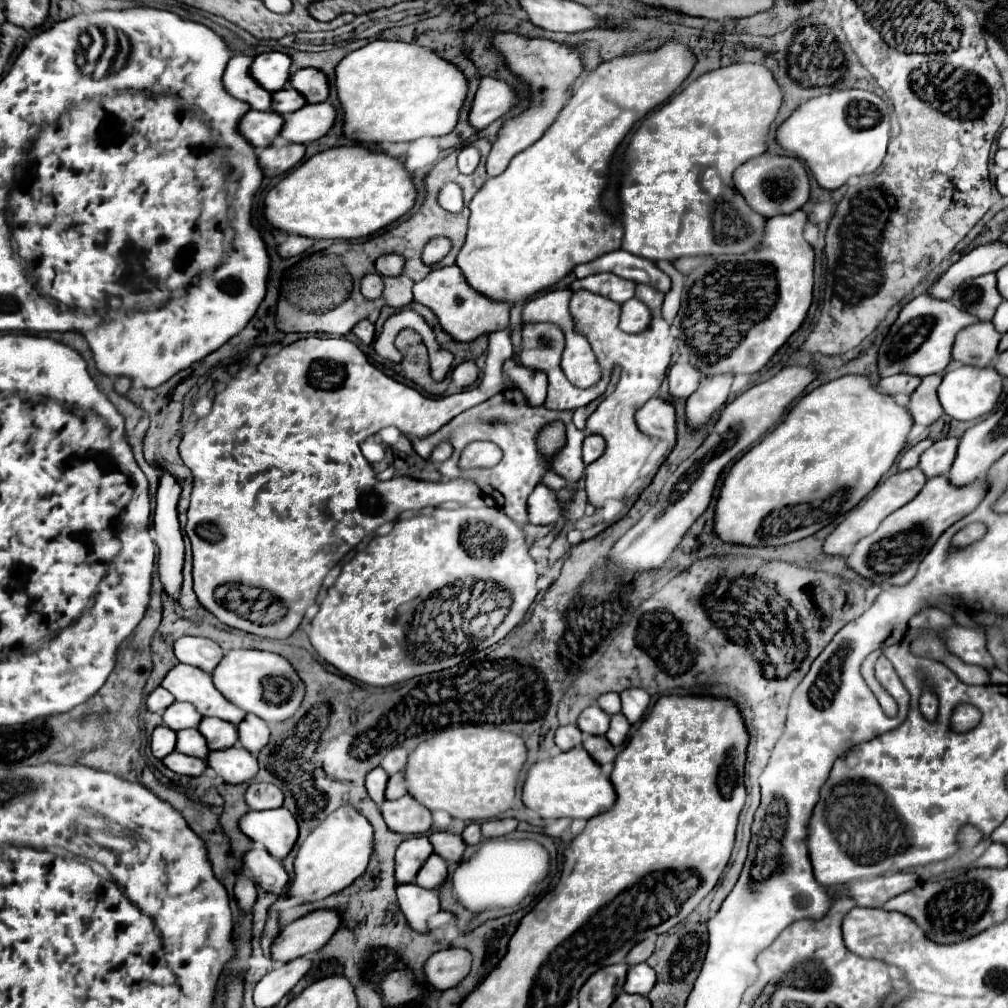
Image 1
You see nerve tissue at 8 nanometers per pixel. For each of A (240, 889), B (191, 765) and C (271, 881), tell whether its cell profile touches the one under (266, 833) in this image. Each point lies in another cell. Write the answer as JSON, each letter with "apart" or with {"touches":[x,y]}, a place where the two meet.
{"A":"apart","B":"apart","C":{"touches":[267,851]}}

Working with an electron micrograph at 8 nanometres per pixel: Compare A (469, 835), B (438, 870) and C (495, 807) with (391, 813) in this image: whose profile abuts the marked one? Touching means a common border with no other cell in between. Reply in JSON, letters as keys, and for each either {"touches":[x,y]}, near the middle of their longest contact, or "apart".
{"A":"apart","B":"apart","C":{"touches":[418,802]}}

